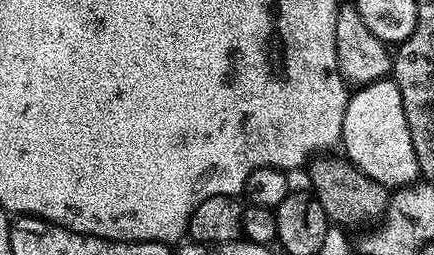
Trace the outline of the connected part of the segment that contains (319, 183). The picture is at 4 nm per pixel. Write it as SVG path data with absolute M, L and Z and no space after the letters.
M325 153L314 158L307 167L309 179L313 182L312 190L317 196L319 205L323 205L323 213L329 218L330 224L365 223L368 219L380 220L384 216L386 207L389 206L390 188L367 177L367 173L359 170L349 162L348 158L340 158L336 159L333 153Z

